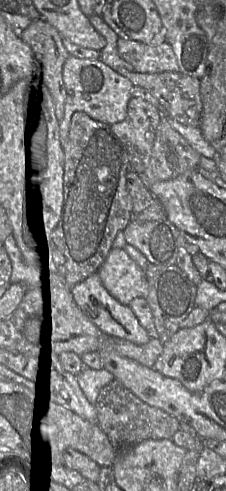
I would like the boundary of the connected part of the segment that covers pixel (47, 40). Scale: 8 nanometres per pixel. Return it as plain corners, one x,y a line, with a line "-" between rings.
43,18
32,22
20,34
30,47
55,104
55,114
62,120
67,91
63,80
63,66
70,54
59,31

